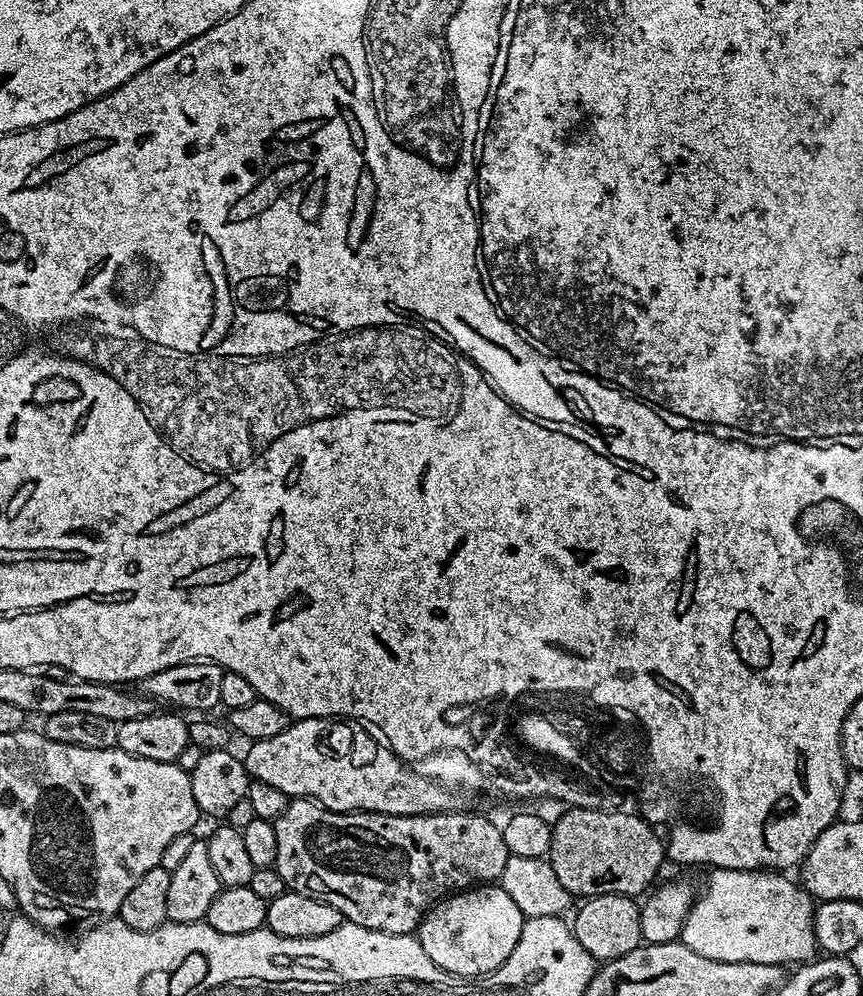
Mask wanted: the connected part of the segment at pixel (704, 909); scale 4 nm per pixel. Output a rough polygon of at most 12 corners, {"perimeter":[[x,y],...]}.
{"perimeter":[[713,868],[679,939],[718,962],[817,955],[813,901],[776,870]]}

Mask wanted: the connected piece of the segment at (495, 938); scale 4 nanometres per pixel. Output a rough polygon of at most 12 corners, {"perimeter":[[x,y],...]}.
{"perimeter":[[499,886],[441,899],[418,929],[454,976],[510,958],[526,917]]}

